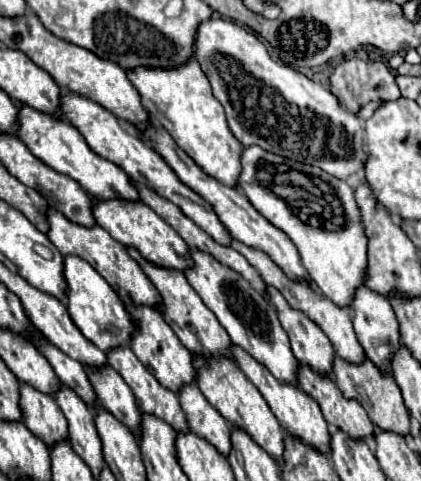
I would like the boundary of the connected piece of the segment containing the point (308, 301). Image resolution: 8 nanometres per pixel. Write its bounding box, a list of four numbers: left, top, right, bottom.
[231,240,365,364]

